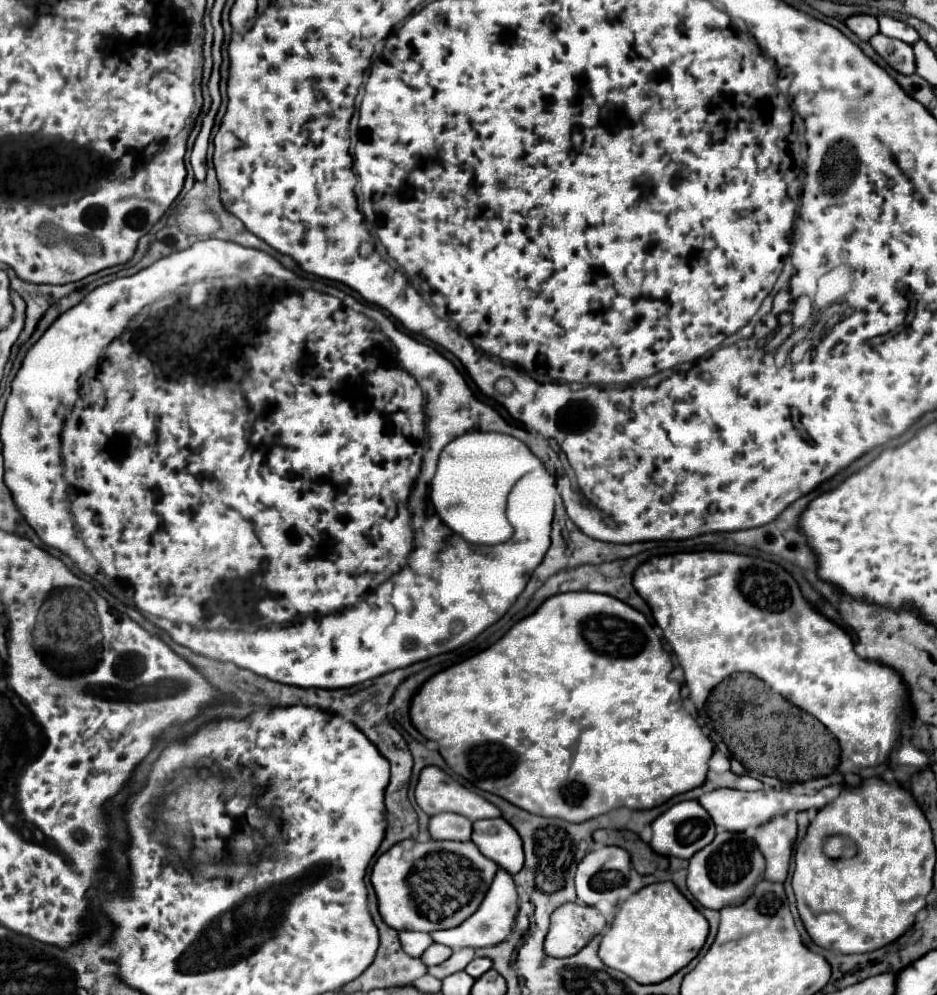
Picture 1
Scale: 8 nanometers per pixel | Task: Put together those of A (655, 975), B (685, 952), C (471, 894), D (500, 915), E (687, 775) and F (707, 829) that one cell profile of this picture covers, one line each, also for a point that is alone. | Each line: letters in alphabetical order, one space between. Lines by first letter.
A B
C
D
E
F

